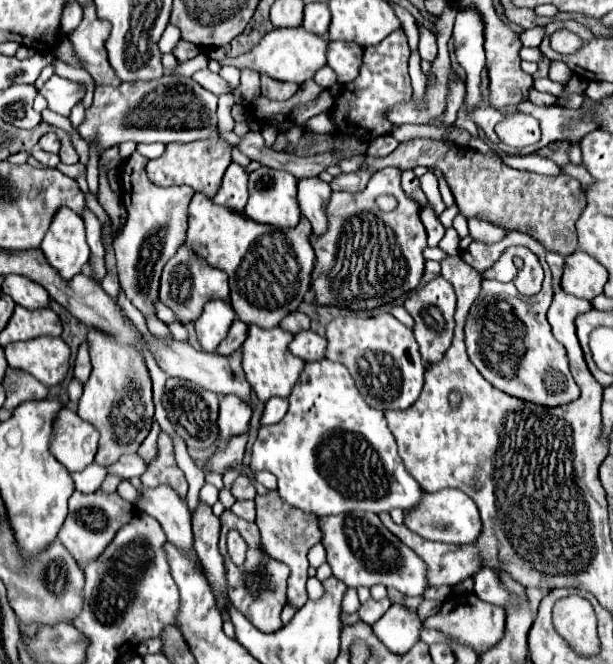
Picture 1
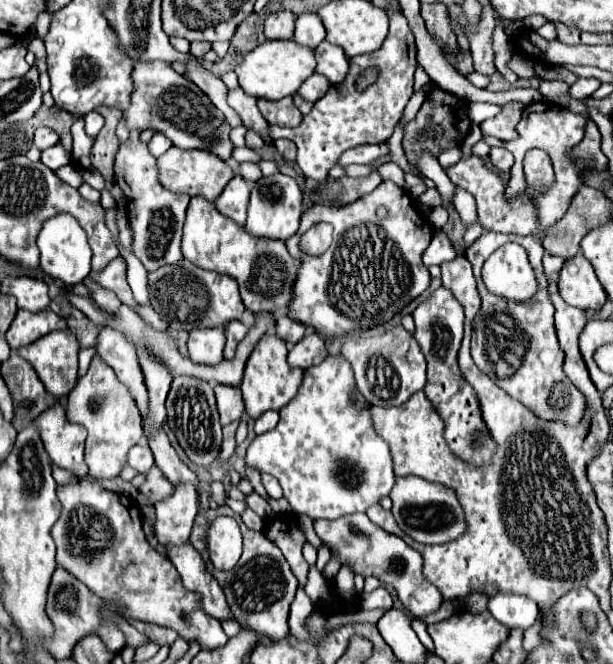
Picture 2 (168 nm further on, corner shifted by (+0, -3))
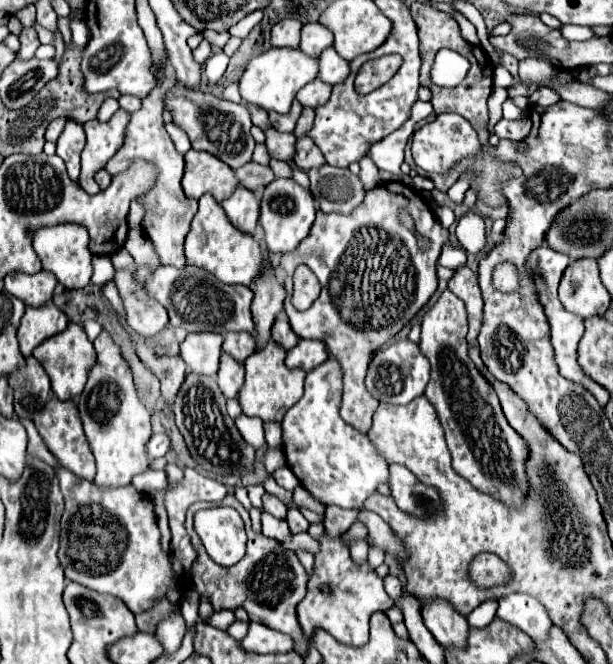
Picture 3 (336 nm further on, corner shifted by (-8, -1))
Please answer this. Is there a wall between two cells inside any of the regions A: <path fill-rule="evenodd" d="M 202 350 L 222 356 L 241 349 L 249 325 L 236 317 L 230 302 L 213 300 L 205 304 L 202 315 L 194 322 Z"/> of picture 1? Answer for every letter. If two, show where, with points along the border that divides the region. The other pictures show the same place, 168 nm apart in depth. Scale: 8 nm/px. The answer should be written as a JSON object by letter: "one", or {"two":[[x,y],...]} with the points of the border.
{"A":{"two":[[235,316],[225,337],[216,347],[215,352]]}}

